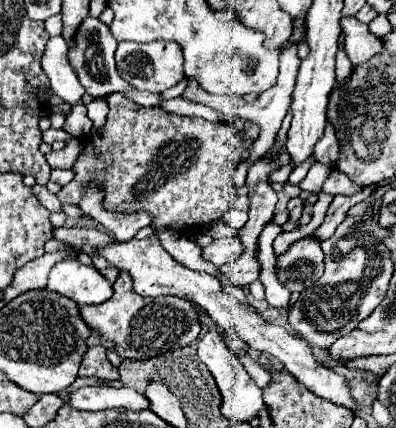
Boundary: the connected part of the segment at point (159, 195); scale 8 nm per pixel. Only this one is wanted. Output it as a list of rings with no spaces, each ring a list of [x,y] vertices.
[[[119,93],[109,95],[107,103],[111,109],[105,125],[83,139],[83,149],[73,165],[75,177],[57,193],[61,203],[79,205],[81,195],[85,195],[85,187],[89,187],[89,183],[97,183],[97,187],[105,191],[105,207],[109,207],[109,211],[149,211],[153,227],[187,231],[189,227],[195,229],[225,215],[237,199],[233,175],[243,151],[249,147],[249,141],[241,137],[231,123],[211,123],[199,117],[167,113],[157,107],[141,107]]]

